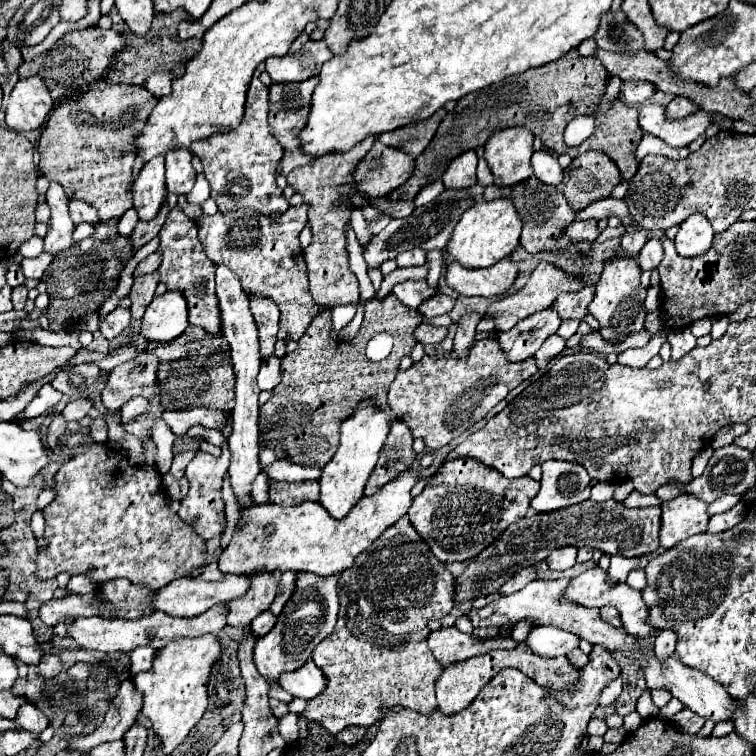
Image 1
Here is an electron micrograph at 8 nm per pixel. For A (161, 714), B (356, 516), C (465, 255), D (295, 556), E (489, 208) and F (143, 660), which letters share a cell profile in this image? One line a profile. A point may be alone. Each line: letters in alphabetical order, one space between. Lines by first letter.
A
B D
C E
F

